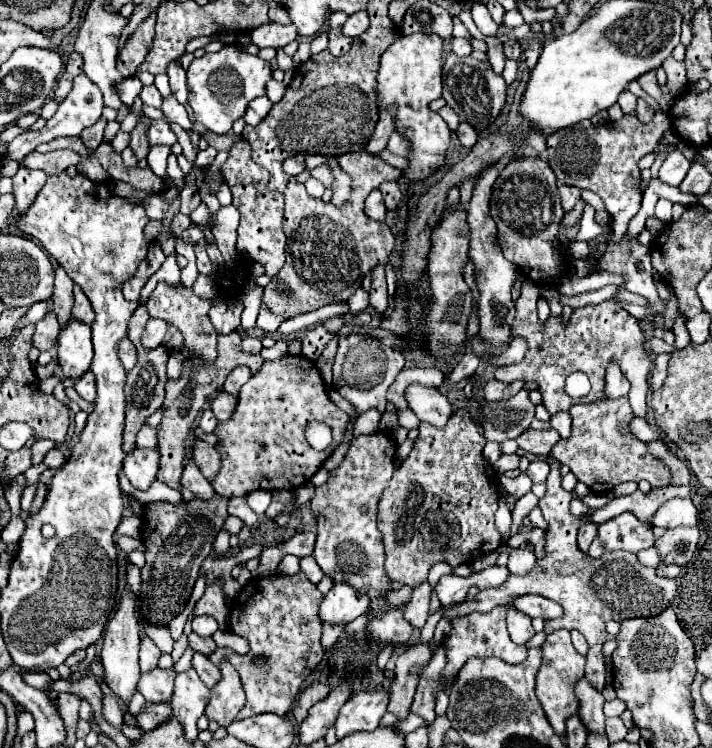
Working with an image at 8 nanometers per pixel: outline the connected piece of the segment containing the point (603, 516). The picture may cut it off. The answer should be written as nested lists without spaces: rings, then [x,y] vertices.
[[[666,486],[660,490],[652,490],[650,494],[642,494],[640,490],[636,490],[630,496],[622,496],[612,500],[608,506],[594,510],[592,516],[588,520],[596,522],[596,524],[604,524],[606,520],[622,514],[622,512],[632,512],[638,520],[648,522],[650,516],[670,498],[688,498],[690,496],[690,486]]]

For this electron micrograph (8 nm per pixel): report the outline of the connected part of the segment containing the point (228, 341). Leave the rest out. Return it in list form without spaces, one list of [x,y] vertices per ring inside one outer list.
[[[238,332],[218,336],[218,358],[216,358],[214,364],[206,364],[202,358],[190,358],[188,350],[182,350],[184,362],[182,362],[180,378],[168,380],[166,386],[164,386],[164,390],[166,390],[166,398],[164,398],[164,404],[162,404],[164,418],[158,426],[158,446],[156,446],[156,450],[160,452],[158,480],[172,486],[174,490],[178,490],[180,476],[182,476],[182,470],[184,470],[184,448],[186,448],[188,432],[190,432],[192,424],[196,422],[196,416],[200,414],[208,396],[216,390],[220,390],[226,376],[236,366],[248,366],[252,372],[256,372],[264,364],[264,358],[260,354],[242,354],[240,352],[240,340],[242,338],[240,338]]]

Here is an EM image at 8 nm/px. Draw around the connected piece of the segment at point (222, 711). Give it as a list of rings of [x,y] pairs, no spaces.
[[[220,662],[222,678],[220,682],[210,690],[210,698],[204,710],[204,716],[208,720],[218,722],[218,726],[228,726],[232,720],[236,720],[236,714],[244,706],[244,690],[240,686],[240,678],[230,662]]]

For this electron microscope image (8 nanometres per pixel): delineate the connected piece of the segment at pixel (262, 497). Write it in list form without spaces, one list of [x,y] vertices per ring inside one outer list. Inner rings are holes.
[[[256,490],[256,492],[248,494],[246,500],[248,500],[248,506],[250,506],[258,516],[262,516],[262,514],[266,512],[268,504],[270,504],[270,492],[266,492],[266,490]]]

